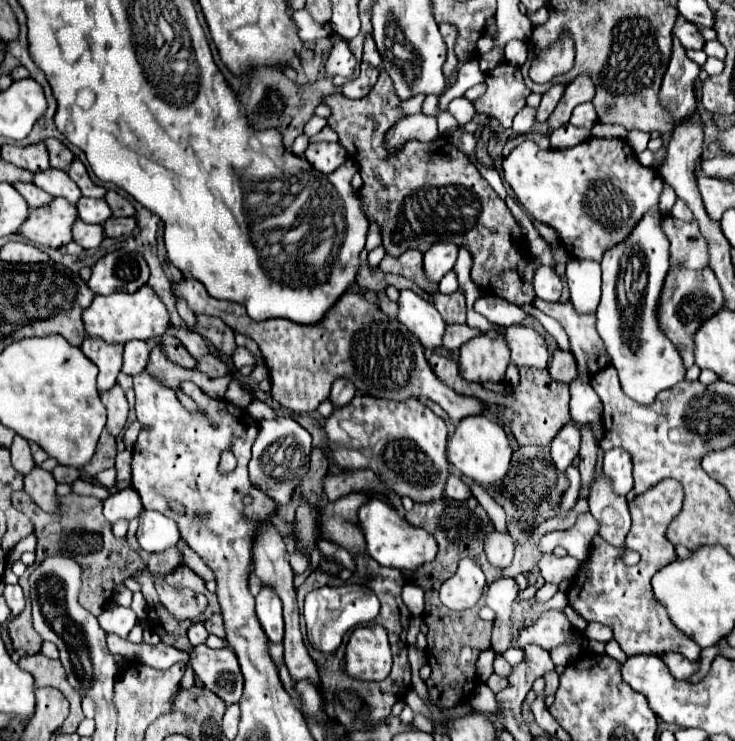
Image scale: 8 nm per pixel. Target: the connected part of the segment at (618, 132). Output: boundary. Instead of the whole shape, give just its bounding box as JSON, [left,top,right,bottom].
[592,123,626,139]

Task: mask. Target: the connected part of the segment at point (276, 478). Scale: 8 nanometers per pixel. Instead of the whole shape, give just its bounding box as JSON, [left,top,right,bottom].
[248,417,312,505]

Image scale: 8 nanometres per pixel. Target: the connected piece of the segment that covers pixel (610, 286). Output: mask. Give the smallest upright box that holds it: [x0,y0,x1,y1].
[596,213,686,405]

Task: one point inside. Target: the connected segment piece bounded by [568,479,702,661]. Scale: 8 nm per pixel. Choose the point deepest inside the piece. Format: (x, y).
(606, 590)

